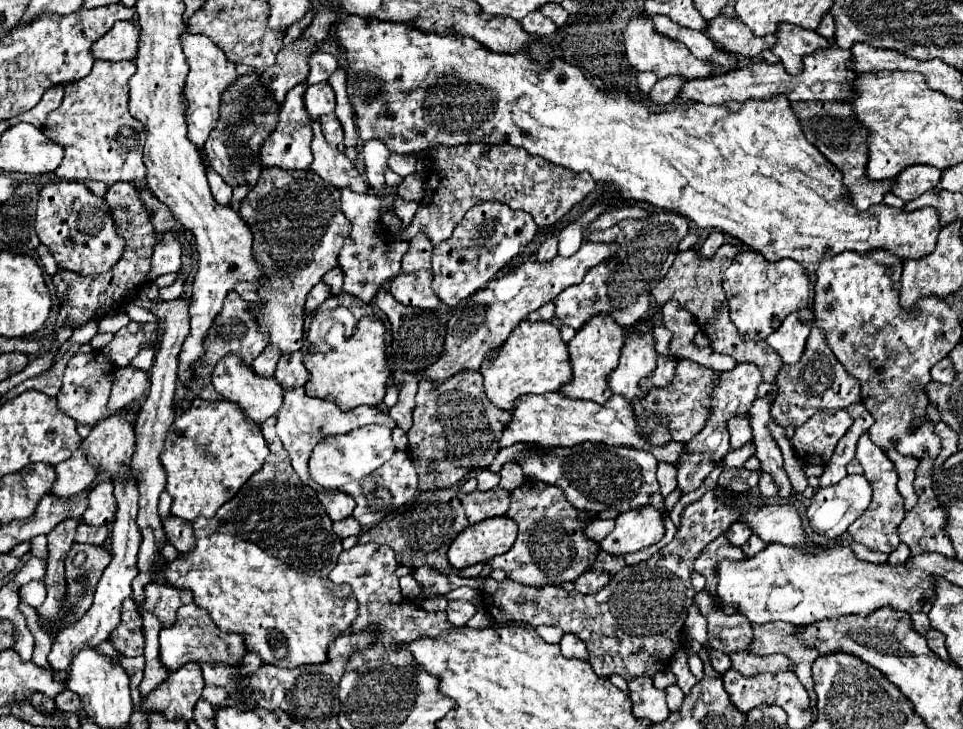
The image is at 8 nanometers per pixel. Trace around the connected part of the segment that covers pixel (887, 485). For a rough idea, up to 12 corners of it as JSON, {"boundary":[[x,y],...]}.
{"boundary":[[869,441],[857,459],[873,487],[851,537],[879,553],[899,545],[905,509],[893,461]]}

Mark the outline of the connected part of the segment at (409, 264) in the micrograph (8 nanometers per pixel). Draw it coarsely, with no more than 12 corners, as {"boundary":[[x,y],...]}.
{"boundary":[[417,235],[403,257],[403,271],[431,269],[433,245]]}

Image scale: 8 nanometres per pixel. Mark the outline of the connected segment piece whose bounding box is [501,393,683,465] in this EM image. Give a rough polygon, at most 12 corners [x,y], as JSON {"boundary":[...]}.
{"boundary":[[523,395],[501,433],[515,443],[629,445],[677,463],[683,443],[653,447],[629,403]]}

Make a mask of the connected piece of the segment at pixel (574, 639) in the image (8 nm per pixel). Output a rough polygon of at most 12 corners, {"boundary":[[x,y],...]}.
{"boundary":[[563,635],[561,653],[569,659],[587,659],[587,647],[577,635]]}

